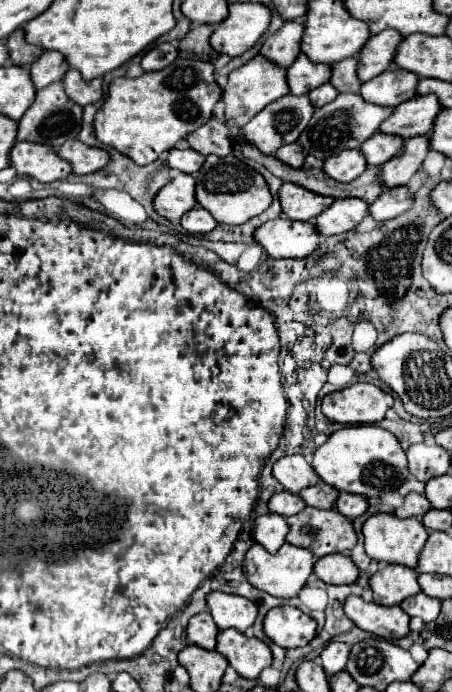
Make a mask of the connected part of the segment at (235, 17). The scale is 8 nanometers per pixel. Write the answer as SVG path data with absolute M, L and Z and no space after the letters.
M257 1L229 3L229 15L215 27L209 43L217 53L237 57L257 43L269 21L271 11Z

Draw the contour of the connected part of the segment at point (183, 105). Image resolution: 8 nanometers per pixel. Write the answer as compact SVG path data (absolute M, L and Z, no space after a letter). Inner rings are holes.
M177 57L171 65L143 73L141 77L117 77L111 81L107 99L93 119L99 143L117 149L137 165L149 165L167 153L187 133L211 119L213 105L221 99L221 89L213 79L209 61Z

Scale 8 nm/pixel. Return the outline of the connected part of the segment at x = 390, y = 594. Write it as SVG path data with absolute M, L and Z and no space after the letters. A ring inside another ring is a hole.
M383 565L369 579L369 585L373 589L373 601L387 607L399 605L407 597L413 597L421 591L417 573L405 565Z

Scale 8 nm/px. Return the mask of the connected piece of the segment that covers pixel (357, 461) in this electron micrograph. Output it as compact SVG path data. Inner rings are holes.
M351 425L329 435L327 443L313 453L313 469L327 485L363 497L379 497L383 491L403 485L409 477L403 447L393 433L379 425Z

